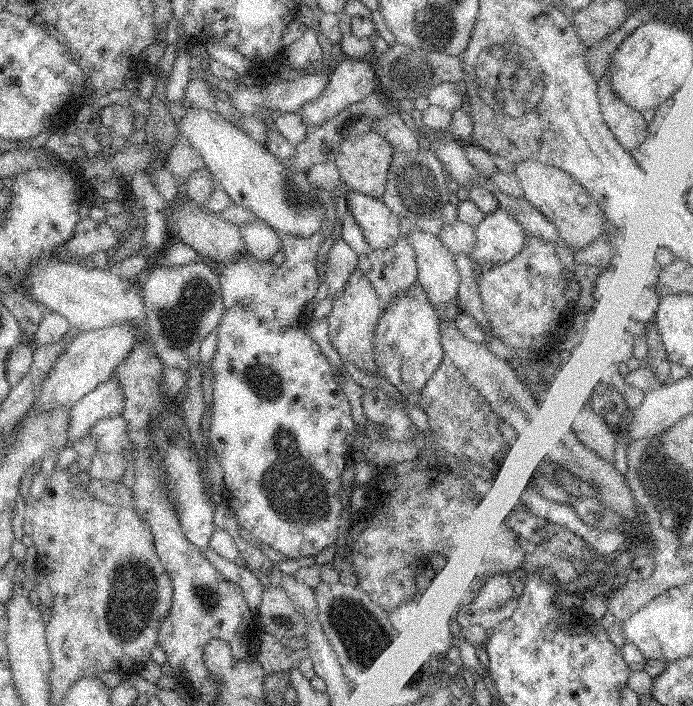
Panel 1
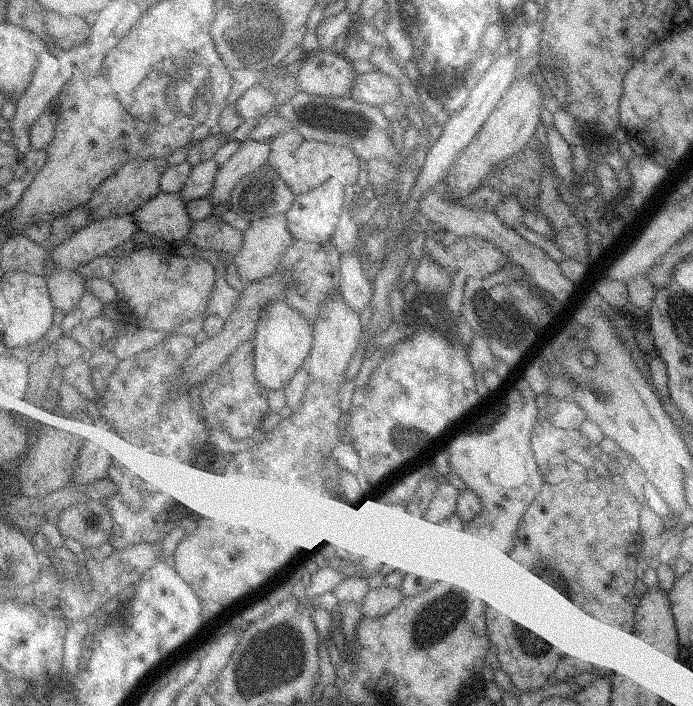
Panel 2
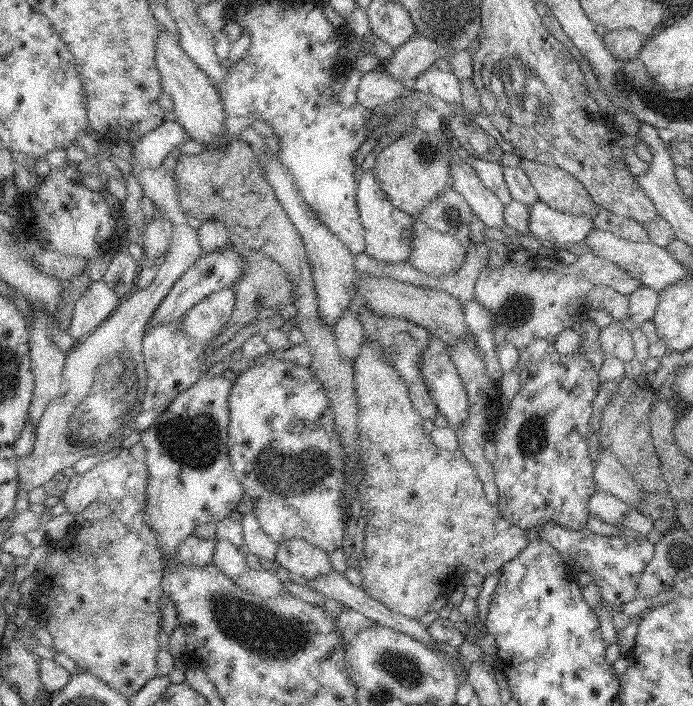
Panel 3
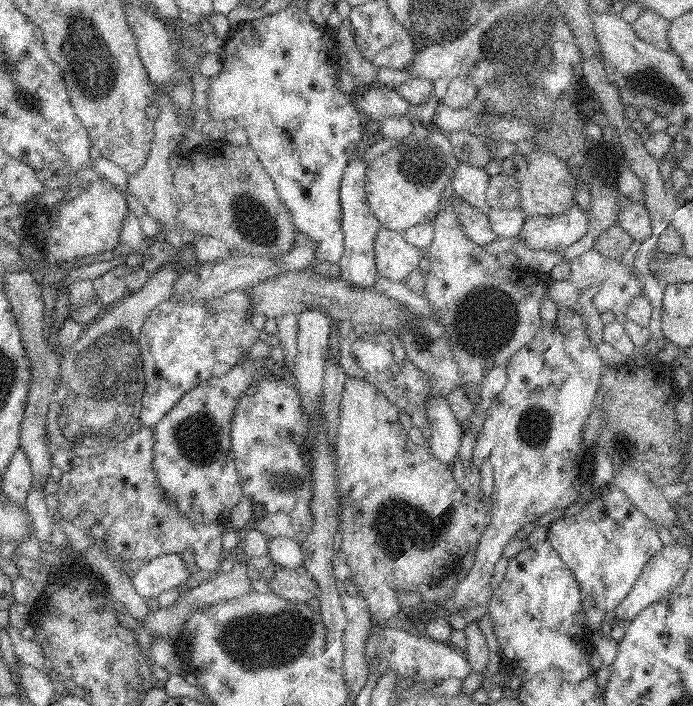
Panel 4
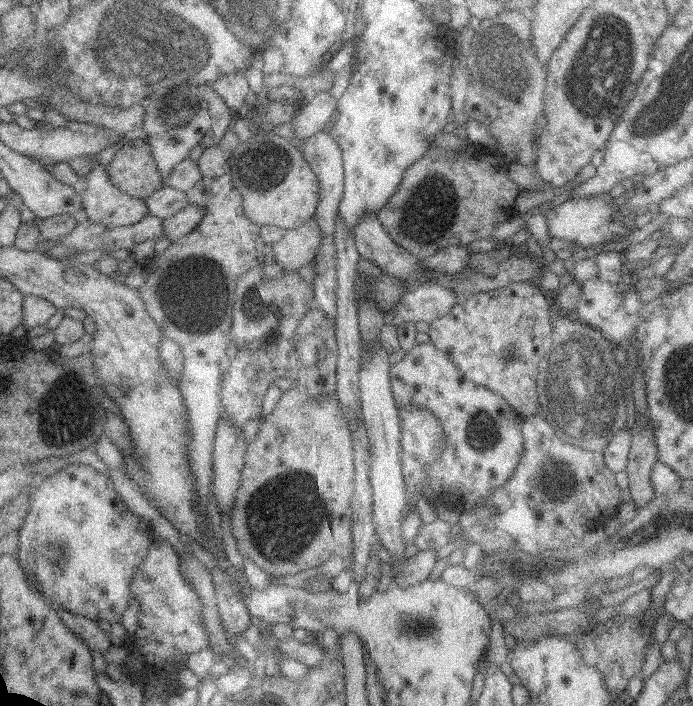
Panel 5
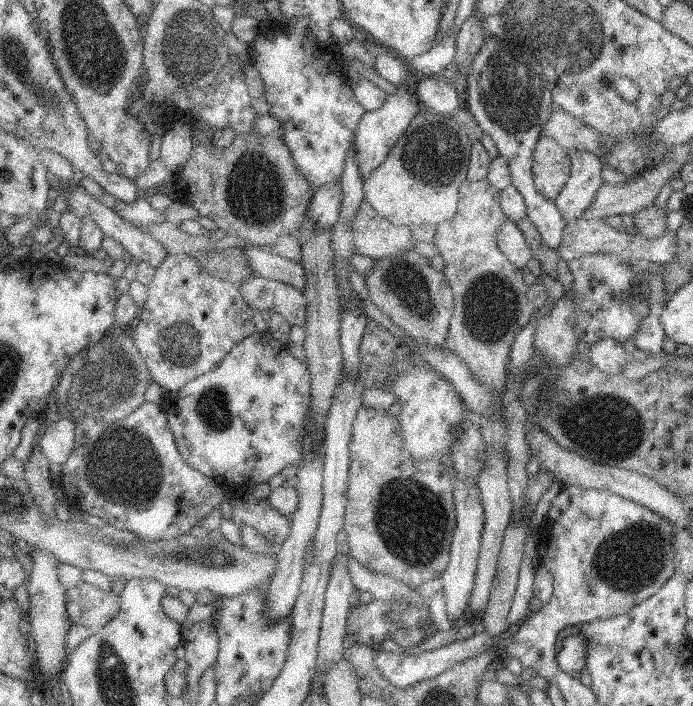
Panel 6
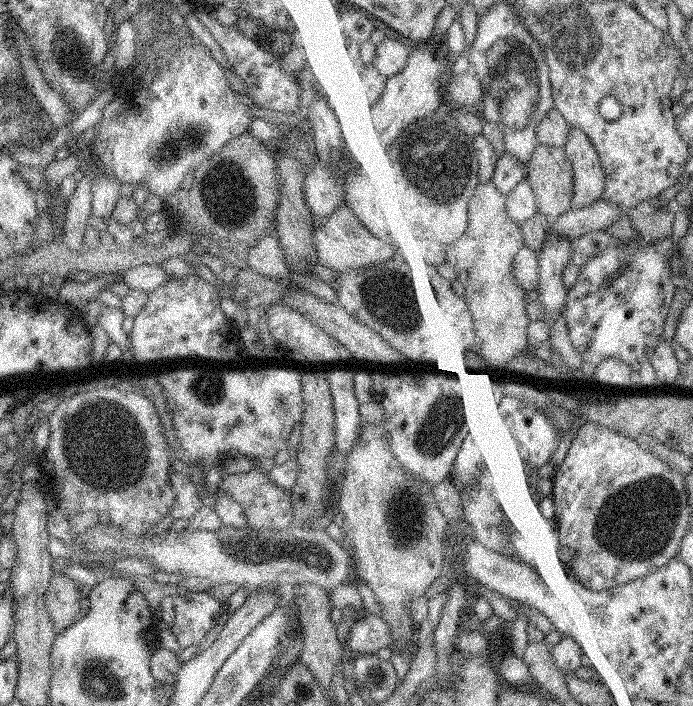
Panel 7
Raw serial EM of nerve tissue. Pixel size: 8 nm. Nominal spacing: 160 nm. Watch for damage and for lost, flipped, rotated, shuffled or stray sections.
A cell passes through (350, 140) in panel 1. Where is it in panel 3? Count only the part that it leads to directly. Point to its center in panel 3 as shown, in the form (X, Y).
(410, 171)

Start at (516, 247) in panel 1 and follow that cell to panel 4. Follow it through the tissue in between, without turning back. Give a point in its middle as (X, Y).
(557, 234)

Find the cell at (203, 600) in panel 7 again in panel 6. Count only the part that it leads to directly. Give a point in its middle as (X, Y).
(200, 641)

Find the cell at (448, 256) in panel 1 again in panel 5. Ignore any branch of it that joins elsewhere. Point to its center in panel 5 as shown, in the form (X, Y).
(297, 247)

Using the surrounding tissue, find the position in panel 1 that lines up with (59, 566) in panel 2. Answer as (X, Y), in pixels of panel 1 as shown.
(640, 561)

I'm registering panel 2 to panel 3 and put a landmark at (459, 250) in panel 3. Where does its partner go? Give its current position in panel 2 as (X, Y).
(256, 235)

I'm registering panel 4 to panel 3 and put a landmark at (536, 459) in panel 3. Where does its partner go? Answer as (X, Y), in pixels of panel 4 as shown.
(541, 447)

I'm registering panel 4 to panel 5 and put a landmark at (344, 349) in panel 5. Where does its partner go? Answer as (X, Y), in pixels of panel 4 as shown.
(340, 350)

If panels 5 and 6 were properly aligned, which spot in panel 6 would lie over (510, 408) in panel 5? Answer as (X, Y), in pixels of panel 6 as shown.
(180, 398)

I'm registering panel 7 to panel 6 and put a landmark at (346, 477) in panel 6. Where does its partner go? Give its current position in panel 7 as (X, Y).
(341, 469)

